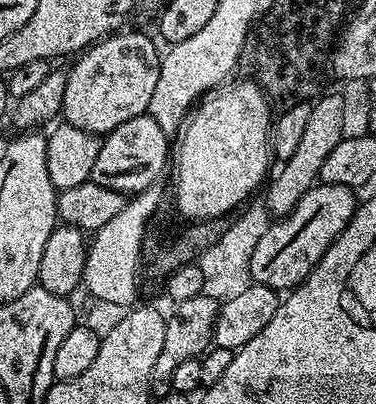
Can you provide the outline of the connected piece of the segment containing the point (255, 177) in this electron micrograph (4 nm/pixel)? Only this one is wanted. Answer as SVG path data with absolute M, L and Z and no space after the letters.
M250 80L235 81L228 81L204 94L190 111L178 135L179 155L173 158L175 206L180 216L187 218L183 220L230 215L230 210L234 206L242 207L251 198L250 194L259 185L260 189L268 177L272 107L258 84Z

